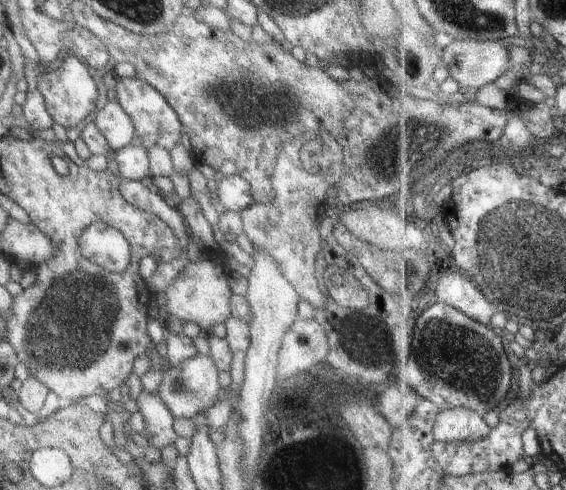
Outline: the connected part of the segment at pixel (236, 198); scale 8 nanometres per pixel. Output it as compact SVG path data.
M236 173L223 175L216 181L216 195L224 210L242 211L253 199L250 185Z

